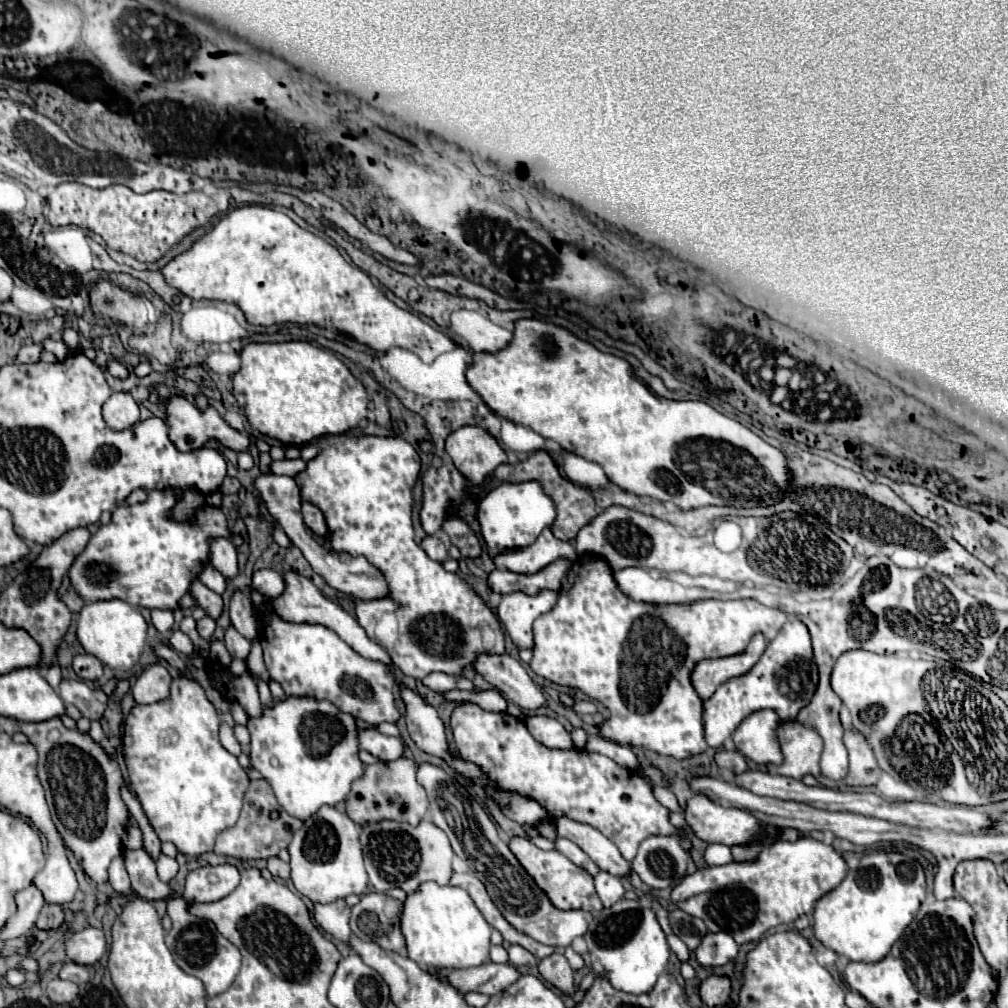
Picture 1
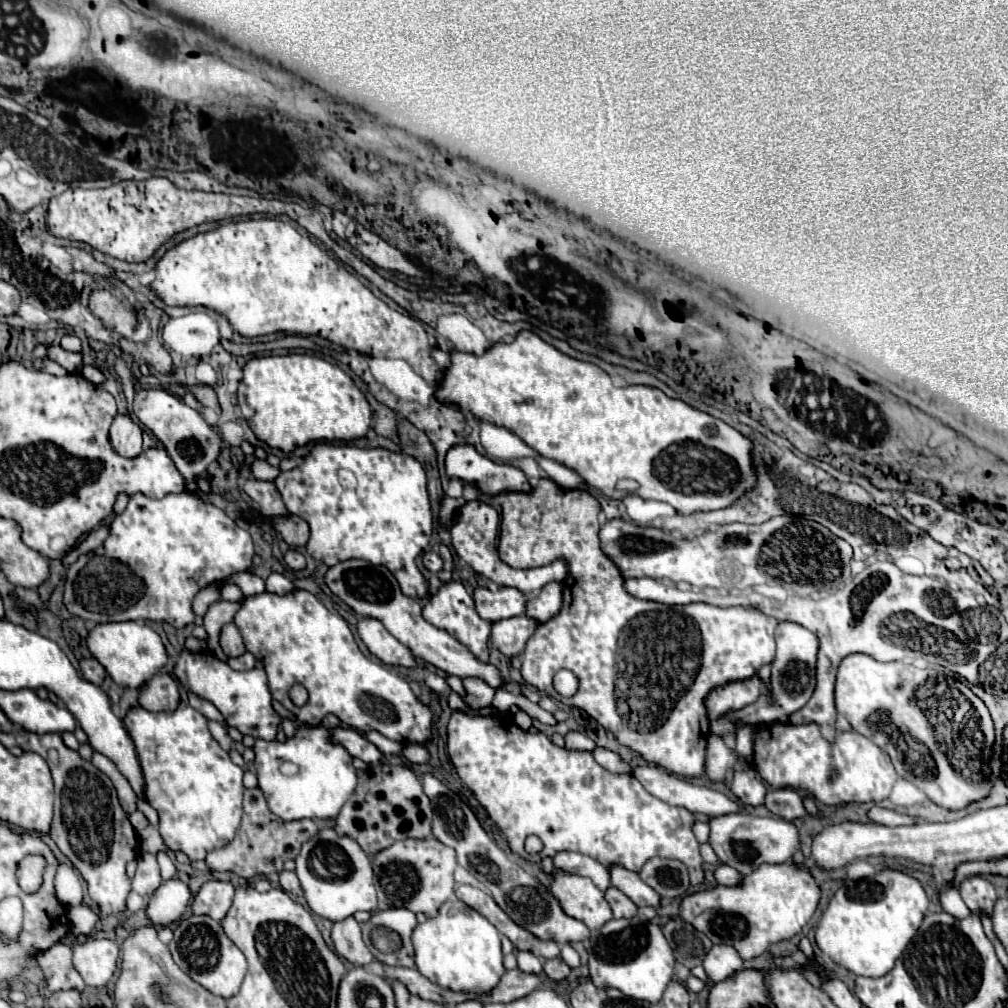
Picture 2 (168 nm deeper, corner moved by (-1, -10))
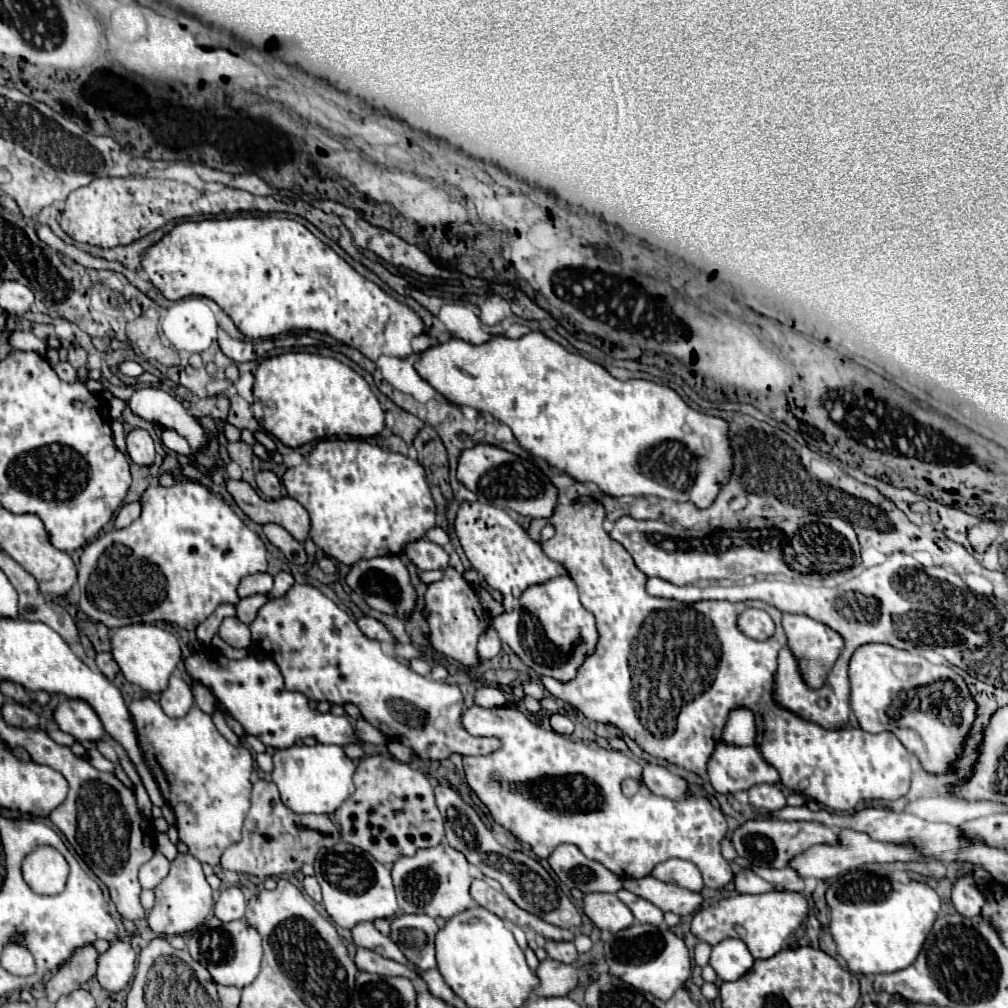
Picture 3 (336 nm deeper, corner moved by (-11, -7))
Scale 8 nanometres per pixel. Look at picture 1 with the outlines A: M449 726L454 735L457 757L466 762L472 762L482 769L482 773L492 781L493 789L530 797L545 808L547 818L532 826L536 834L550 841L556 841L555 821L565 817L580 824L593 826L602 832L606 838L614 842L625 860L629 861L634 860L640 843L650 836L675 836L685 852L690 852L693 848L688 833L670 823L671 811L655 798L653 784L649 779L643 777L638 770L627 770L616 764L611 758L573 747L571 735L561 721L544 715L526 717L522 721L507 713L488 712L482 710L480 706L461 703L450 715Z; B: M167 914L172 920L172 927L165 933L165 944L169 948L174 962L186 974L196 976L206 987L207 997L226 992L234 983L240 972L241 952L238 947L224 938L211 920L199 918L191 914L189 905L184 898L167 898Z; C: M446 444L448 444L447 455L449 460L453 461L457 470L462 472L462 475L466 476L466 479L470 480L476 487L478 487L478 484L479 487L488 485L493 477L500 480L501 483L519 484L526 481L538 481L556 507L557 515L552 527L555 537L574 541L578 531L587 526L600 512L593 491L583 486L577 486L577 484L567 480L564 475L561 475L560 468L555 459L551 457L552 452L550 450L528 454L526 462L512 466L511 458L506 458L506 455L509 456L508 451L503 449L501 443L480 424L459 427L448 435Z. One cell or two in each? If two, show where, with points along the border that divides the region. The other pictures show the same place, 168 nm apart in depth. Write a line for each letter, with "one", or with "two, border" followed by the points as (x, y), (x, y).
A: two, border (523, 720), (528, 731), (548, 747), (559, 749), (569, 749), (572, 747)
B: one
C: two, border (511, 461), (498, 464), (485, 477), (482, 482), (483, 485)

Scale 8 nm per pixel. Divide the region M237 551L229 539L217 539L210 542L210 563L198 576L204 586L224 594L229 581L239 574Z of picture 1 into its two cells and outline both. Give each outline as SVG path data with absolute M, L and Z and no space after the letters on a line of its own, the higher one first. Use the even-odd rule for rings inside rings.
M229 539L211 540L210 563L229 581L239 574L237 551Z
M208 563L207 566L204 567L204 570L202 570L197 580L200 580L204 586L207 586L210 590L220 595L224 594L224 590L226 590L229 585L229 578L226 578L220 571L216 570L216 568L212 566L212 563Z

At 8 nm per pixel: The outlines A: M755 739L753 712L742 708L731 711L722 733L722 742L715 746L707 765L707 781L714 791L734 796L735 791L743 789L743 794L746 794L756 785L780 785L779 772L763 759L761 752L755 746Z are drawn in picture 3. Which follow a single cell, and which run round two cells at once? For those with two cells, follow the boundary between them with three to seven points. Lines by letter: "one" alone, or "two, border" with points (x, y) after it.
A: two, border (722, 742), (734, 746), (754, 746)

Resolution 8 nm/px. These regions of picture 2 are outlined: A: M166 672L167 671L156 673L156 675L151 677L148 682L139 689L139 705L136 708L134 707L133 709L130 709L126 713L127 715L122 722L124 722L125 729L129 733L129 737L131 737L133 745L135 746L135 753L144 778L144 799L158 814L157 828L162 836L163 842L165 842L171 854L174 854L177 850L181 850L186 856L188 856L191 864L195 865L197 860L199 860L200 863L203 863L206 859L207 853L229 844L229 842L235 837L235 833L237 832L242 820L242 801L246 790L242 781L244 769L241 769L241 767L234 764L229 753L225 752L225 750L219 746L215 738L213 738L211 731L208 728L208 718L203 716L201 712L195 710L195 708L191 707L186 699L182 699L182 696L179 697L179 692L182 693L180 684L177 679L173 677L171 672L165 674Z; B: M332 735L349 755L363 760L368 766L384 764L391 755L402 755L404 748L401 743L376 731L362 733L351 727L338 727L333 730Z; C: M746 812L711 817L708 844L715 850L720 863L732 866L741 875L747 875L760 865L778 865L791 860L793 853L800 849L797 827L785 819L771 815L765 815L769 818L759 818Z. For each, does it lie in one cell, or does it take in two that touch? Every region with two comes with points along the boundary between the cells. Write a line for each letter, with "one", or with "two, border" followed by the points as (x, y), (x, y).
A: two, border (181, 698), (174, 709), (166, 711), (150, 711), (138, 705)
B: two, border (364, 733), (363, 735), (387, 757)
C: one

